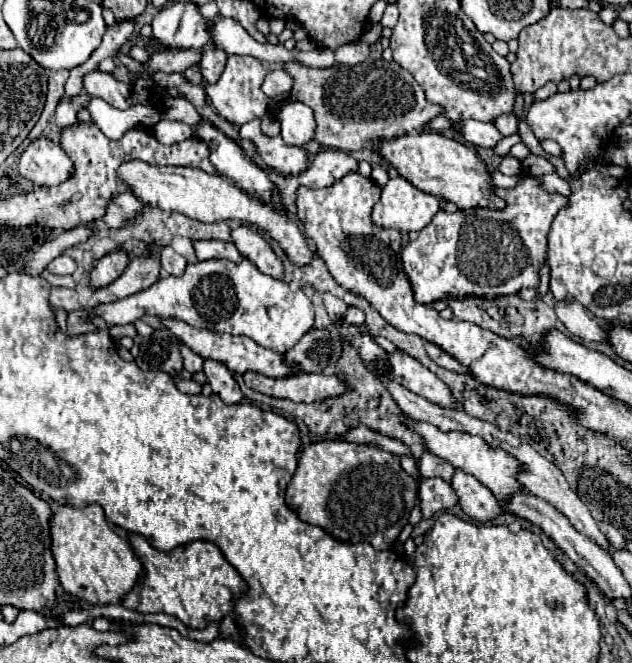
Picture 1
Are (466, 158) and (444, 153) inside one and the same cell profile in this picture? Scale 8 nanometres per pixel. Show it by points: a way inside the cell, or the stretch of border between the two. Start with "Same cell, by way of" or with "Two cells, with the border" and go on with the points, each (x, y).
Same cell, by way of (462, 161)

